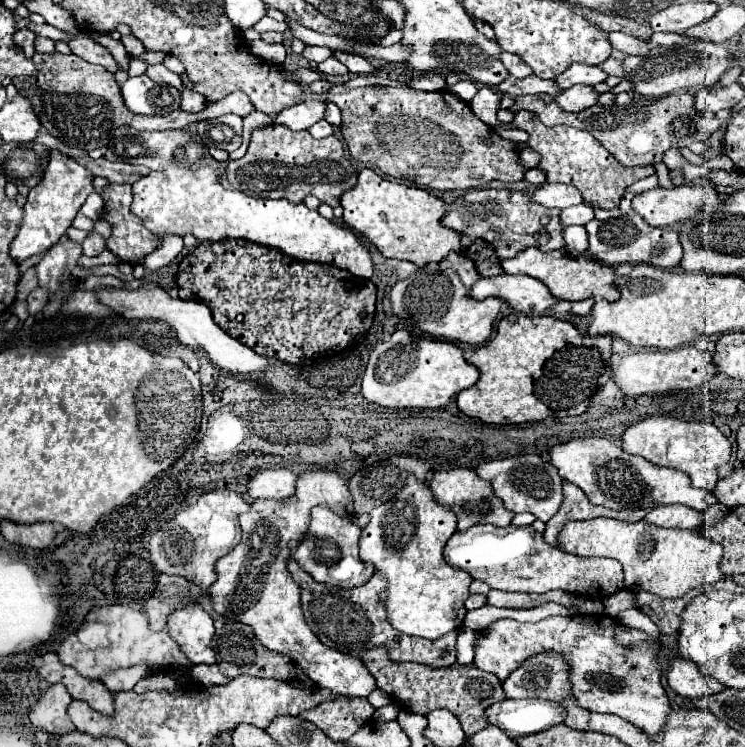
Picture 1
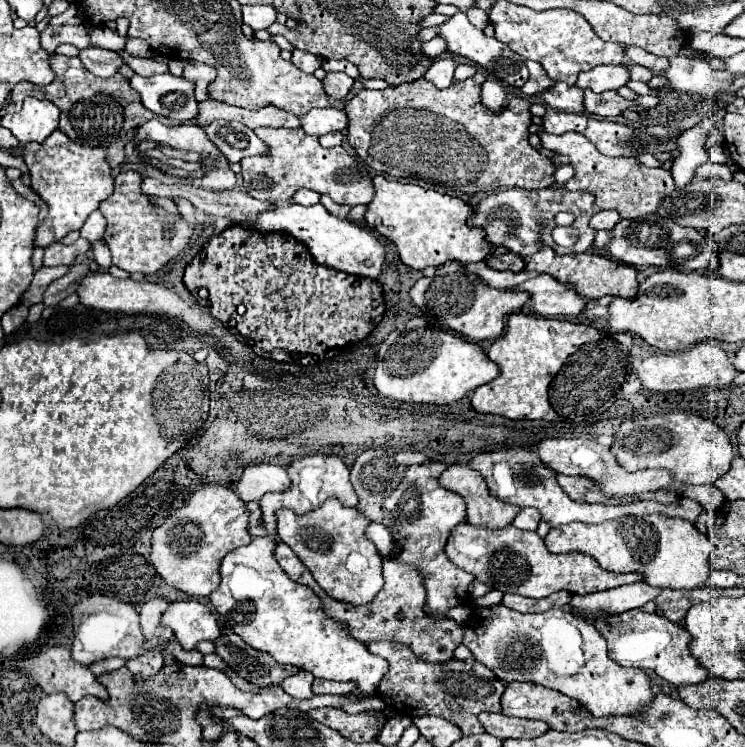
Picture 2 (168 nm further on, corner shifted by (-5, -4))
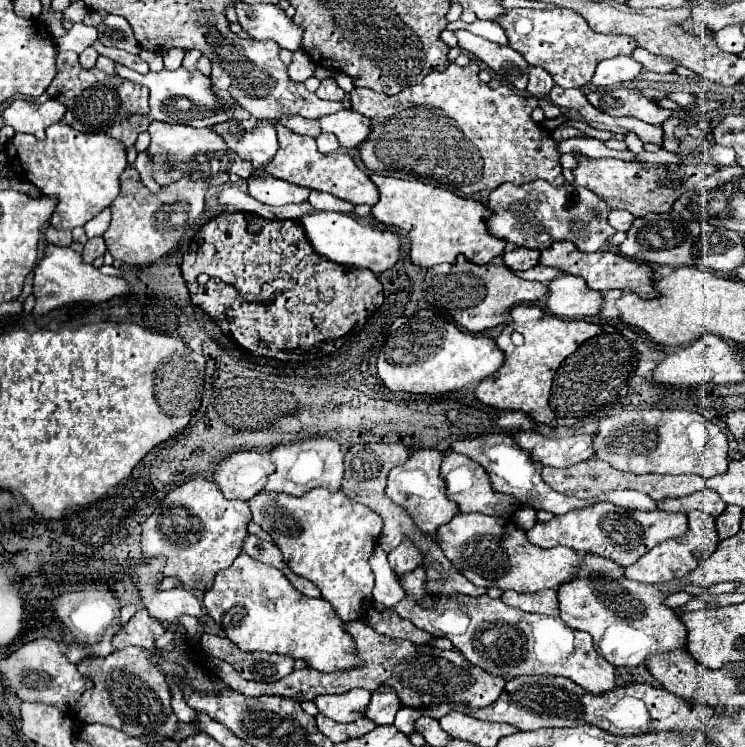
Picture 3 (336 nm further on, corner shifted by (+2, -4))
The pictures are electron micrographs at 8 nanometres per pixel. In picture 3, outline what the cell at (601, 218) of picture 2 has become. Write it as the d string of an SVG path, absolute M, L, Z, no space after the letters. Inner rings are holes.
M613 211L609 213L609 225L617 231L627 231L629 225L635 221L635 217L629 211Z

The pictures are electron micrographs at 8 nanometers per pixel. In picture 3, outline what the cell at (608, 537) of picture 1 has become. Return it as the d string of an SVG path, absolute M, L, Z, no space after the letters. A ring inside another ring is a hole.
M603 501L585 509L573 509L561 517L553 517L547 523L535 523L525 535L537 547L565 545L575 551L587 551L587 553L609 557L619 565L629 567L661 541L681 537L685 529L687 529L685 513L667 513L659 509L631 511L631 509L617 507L609 501Z

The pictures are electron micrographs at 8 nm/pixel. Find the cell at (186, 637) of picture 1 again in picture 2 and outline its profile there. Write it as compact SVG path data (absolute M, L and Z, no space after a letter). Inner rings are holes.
M194 599L172 601L162 615L162 623L174 631L176 641L186 651L196 651L200 641L214 641L220 635L212 611Z

